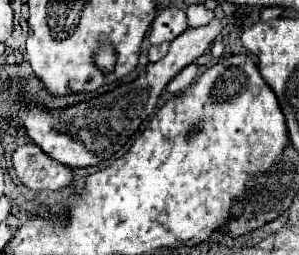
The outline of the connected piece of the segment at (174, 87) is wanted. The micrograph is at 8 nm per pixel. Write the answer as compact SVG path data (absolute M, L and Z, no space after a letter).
M196 63L186 65L186 67L166 85L166 91L170 91L170 93L180 93L180 91L184 91L188 85L192 85L192 81L194 81L196 75L198 75L198 71L200 71L200 67L198 67Z

